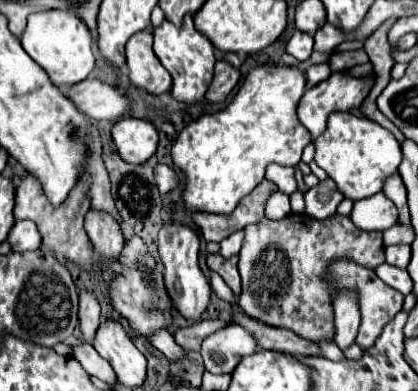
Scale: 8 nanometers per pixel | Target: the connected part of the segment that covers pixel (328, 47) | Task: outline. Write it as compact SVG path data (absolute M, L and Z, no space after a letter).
M324 24L324 26L314 34L314 40L316 40L316 44L314 44L314 50L316 50L316 52L330 54L340 42L350 40L350 38L348 38L348 34L340 34L340 30L336 30L334 26Z

